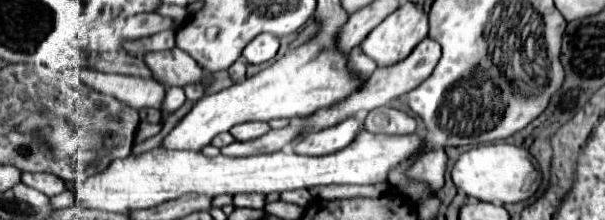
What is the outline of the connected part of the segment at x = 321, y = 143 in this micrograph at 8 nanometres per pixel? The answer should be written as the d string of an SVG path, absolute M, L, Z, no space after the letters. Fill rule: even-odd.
M349 117L347 121L341 121L339 125L327 127L319 133L311 133L309 137L297 141L293 151L297 155L313 155L313 157L331 155L331 153L347 147L355 139L357 131L359 131L359 121Z

